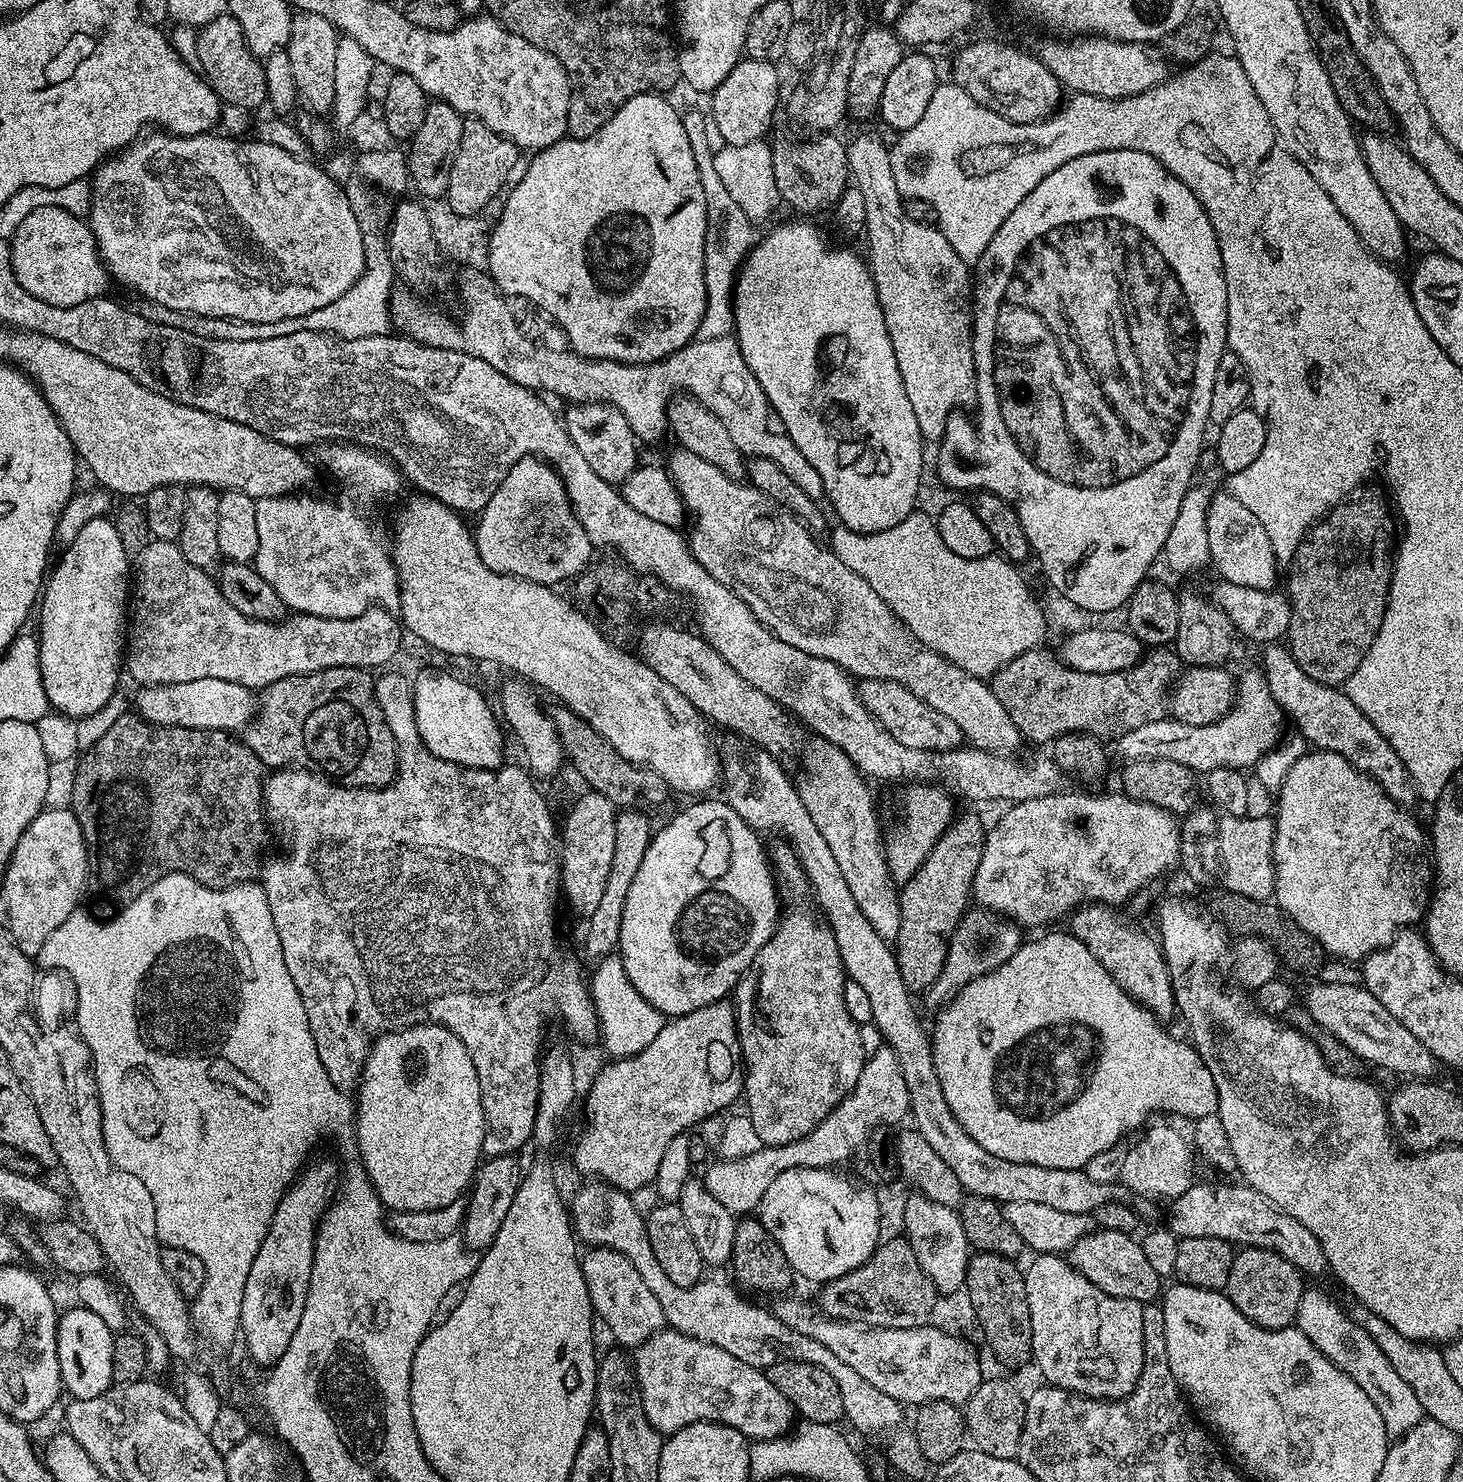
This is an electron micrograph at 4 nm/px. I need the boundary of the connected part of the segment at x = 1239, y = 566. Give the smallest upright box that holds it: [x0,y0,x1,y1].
[1207,490,1276,589]

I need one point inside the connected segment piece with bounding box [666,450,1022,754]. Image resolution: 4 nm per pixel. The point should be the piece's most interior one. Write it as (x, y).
(803, 593)

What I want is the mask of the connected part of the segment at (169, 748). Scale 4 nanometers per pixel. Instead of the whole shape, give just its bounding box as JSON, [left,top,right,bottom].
[72,714,270,905]

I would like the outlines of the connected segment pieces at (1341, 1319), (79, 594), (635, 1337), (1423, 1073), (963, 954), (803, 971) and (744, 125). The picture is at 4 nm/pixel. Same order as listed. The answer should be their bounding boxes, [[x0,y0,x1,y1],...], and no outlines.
[[1295,1286,1425,1437],[38,516,130,718],[580,1247,666,1346],[1302,982,1442,1078],[931,906,1022,998],[734,904,866,1148],[710,58,782,146]]

